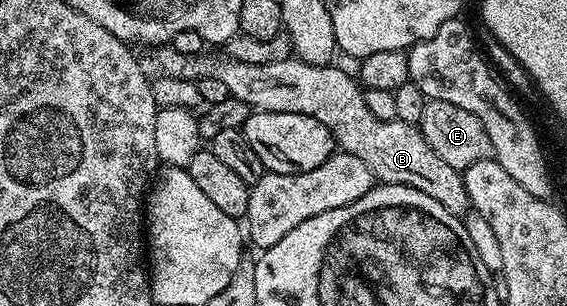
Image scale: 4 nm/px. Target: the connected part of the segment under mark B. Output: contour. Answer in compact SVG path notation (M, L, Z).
M167 46L162 49L163 68L162 75L174 80L200 80L201 78L217 78L225 85L231 95L231 100L240 100L248 104L248 109L260 112L288 112L289 114L305 114L309 118L317 118L321 126L329 130L329 134L335 139L336 145L342 151L353 154L353 158L361 158L365 166L375 176L376 181L384 184L400 184L421 190L421 194L429 194L429 198L441 202L449 214L460 218L466 217L469 212L469 201L465 182L460 169L449 166L429 142L420 134L418 127L414 124L406 124L400 120L382 120L365 106L364 89L357 83L356 77L351 76L343 68L335 68L334 63L313 66L294 58L282 60L281 62L268 62L265 66L253 66L251 62L237 62L226 54L220 56L207 56L206 51L197 54L181 54L176 48Z

